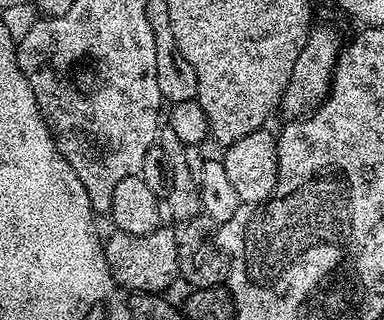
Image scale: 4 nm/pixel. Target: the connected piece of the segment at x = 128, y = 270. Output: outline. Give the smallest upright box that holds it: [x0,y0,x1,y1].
[103,225,180,293]

